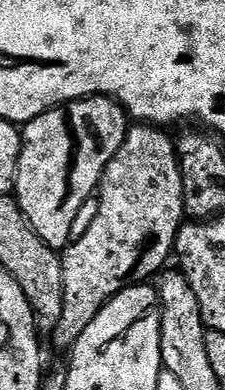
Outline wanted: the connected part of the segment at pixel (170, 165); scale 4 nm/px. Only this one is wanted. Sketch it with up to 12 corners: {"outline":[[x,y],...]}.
{"outline":[[139,123],[98,213],[61,253],[73,349],[118,292],[157,277],[184,223],[169,131]]}

